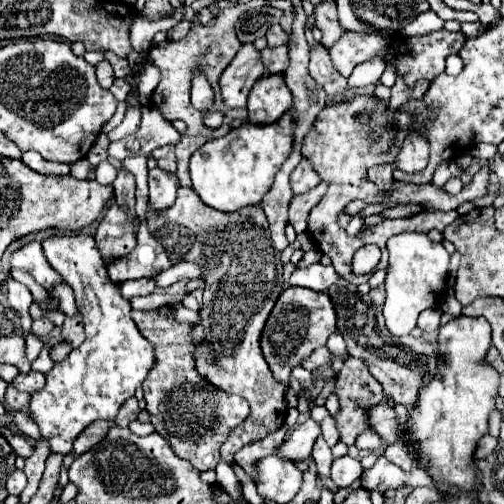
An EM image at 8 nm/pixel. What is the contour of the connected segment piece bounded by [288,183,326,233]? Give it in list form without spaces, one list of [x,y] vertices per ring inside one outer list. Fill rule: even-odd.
[[[320,183],[310,193],[292,197],[292,201],[290,201],[290,221],[288,223],[296,229],[296,233],[304,233],[306,231],[308,213],[322,199],[322,193],[326,193],[326,183]]]

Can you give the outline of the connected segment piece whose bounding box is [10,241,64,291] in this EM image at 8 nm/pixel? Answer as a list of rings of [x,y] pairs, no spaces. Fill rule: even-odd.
[[[32,241],[32,243],[24,245],[22,249],[18,249],[12,255],[10,263],[12,263],[12,267],[28,271],[46,291],[50,291],[52,287],[64,283],[62,275],[56,273],[54,269],[50,269],[50,265],[48,265],[48,261],[42,253],[42,245],[38,241]]]

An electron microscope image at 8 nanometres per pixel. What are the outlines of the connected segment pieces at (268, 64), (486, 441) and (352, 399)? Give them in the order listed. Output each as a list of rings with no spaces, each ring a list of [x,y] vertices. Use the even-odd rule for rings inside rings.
[[[266,47],[262,53],[262,63],[264,67],[270,71],[270,73],[284,73],[288,63],[290,63],[290,57],[288,57],[288,49],[286,47]]]
[[[488,433],[482,435],[482,439],[478,441],[478,447],[476,447],[476,451],[474,451],[474,459],[482,459],[482,457],[490,455],[490,453],[494,451],[496,443],[498,443],[498,439],[494,439],[492,435],[488,435]]]
[[[348,357],[338,375],[334,393],[340,397],[340,413],[336,417],[340,441],[354,445],[358,433],[368,429],[366,409],[384,401],[382,387],[360,359]]]

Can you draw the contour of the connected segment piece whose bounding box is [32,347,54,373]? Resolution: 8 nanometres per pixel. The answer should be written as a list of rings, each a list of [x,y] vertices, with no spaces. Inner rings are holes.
[[[44,347],[44,349],[42,349],[42,353],[40,353],[40,357],[38,357],[38,359],[32,363],[32,369],[34,369],[34,371],[48,373],[48,371],[52,369],[54,361],[48,357],[48,351],[50,351],[50,349],[48,349],[48,347]]]

